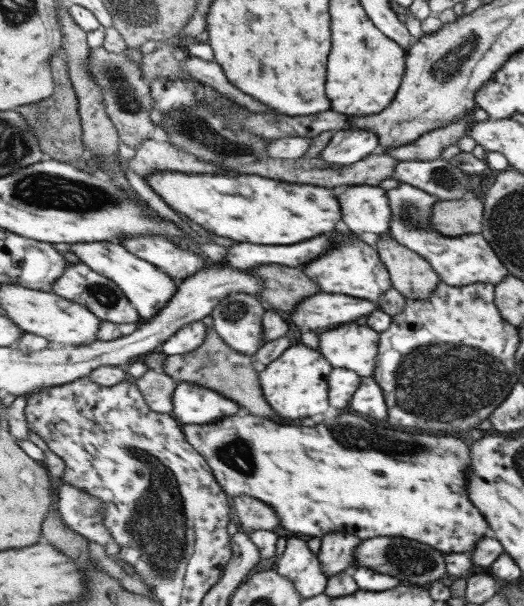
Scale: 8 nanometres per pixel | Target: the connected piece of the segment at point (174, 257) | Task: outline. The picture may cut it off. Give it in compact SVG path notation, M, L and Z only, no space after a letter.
M159 235L125 238L120 245L125 246L133 255L153 263L176 281L185 280L210 265L203 254L199 256L189 249L185 251Z

